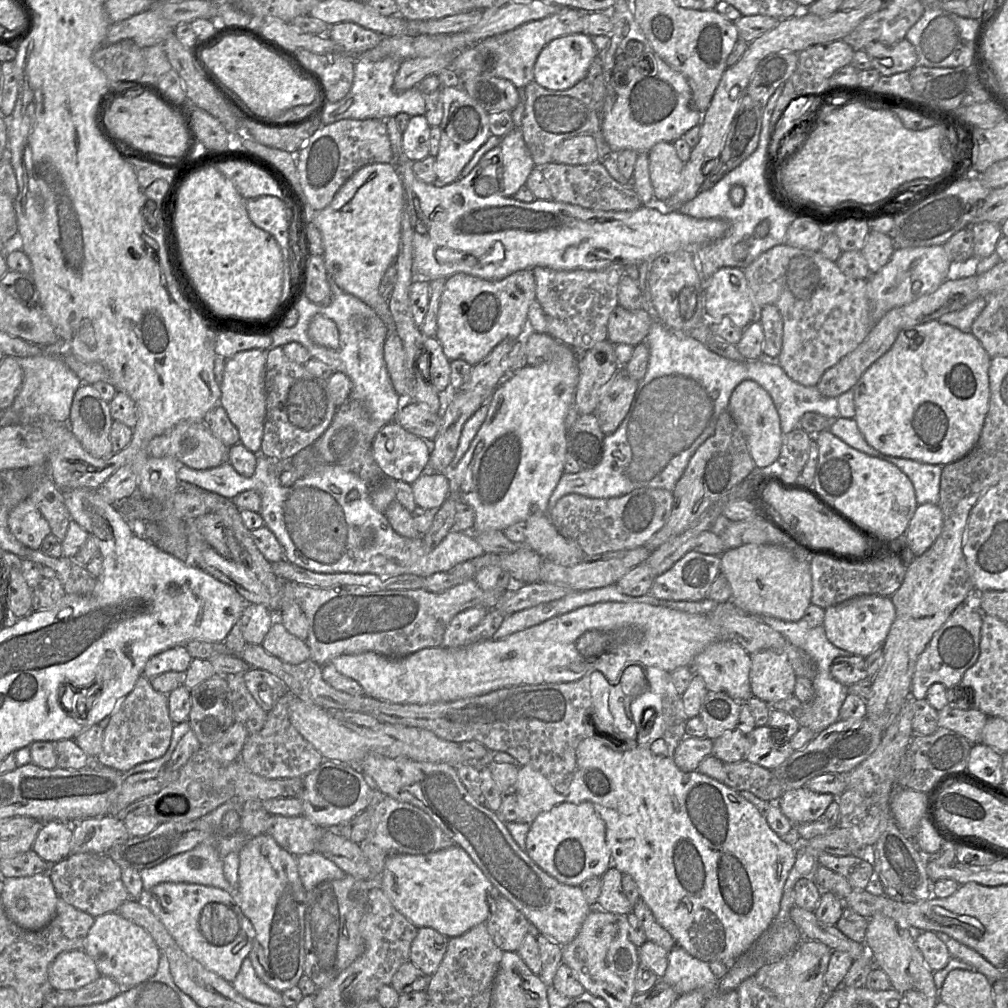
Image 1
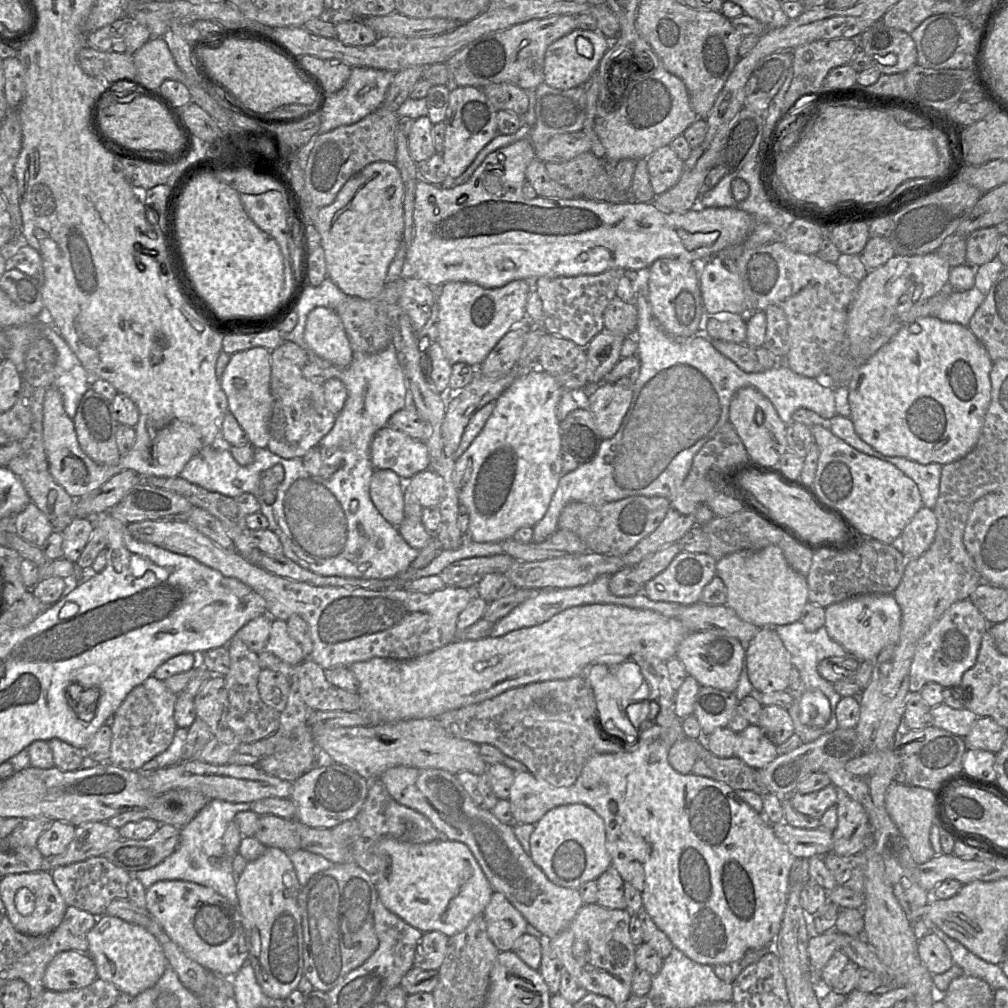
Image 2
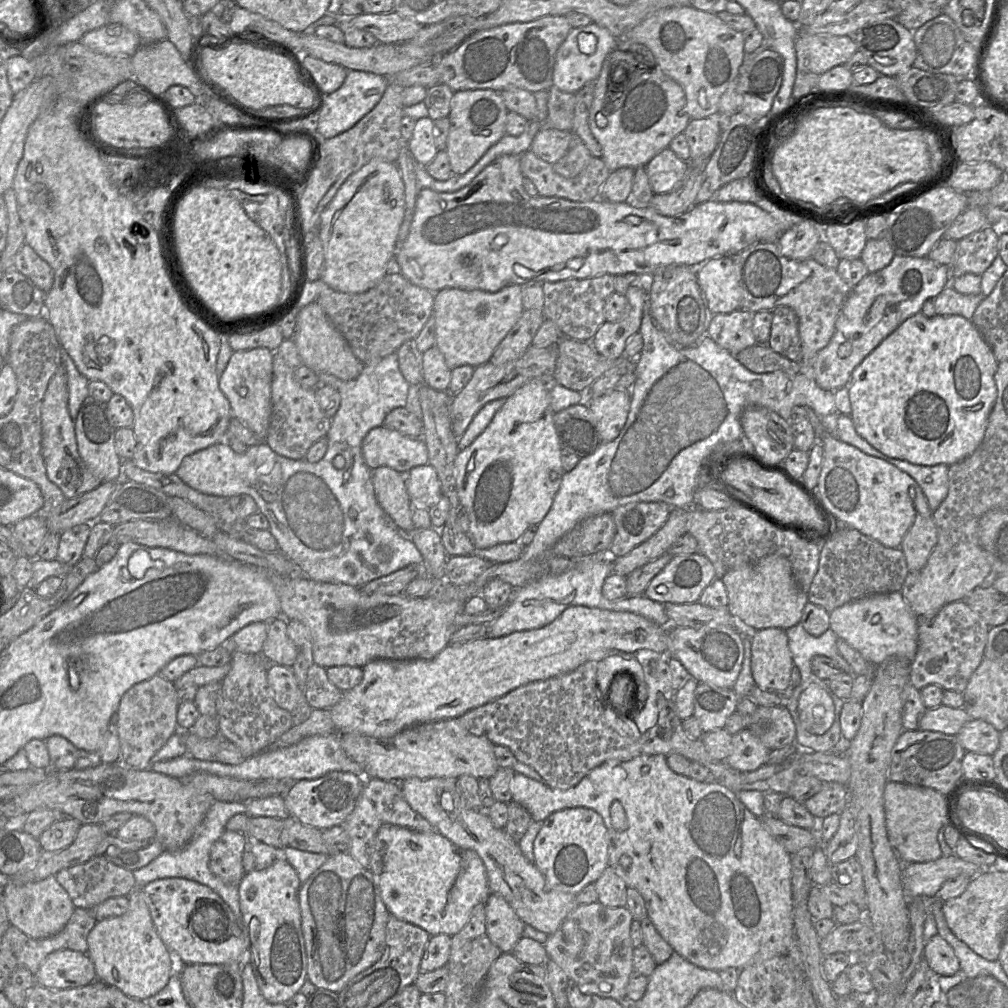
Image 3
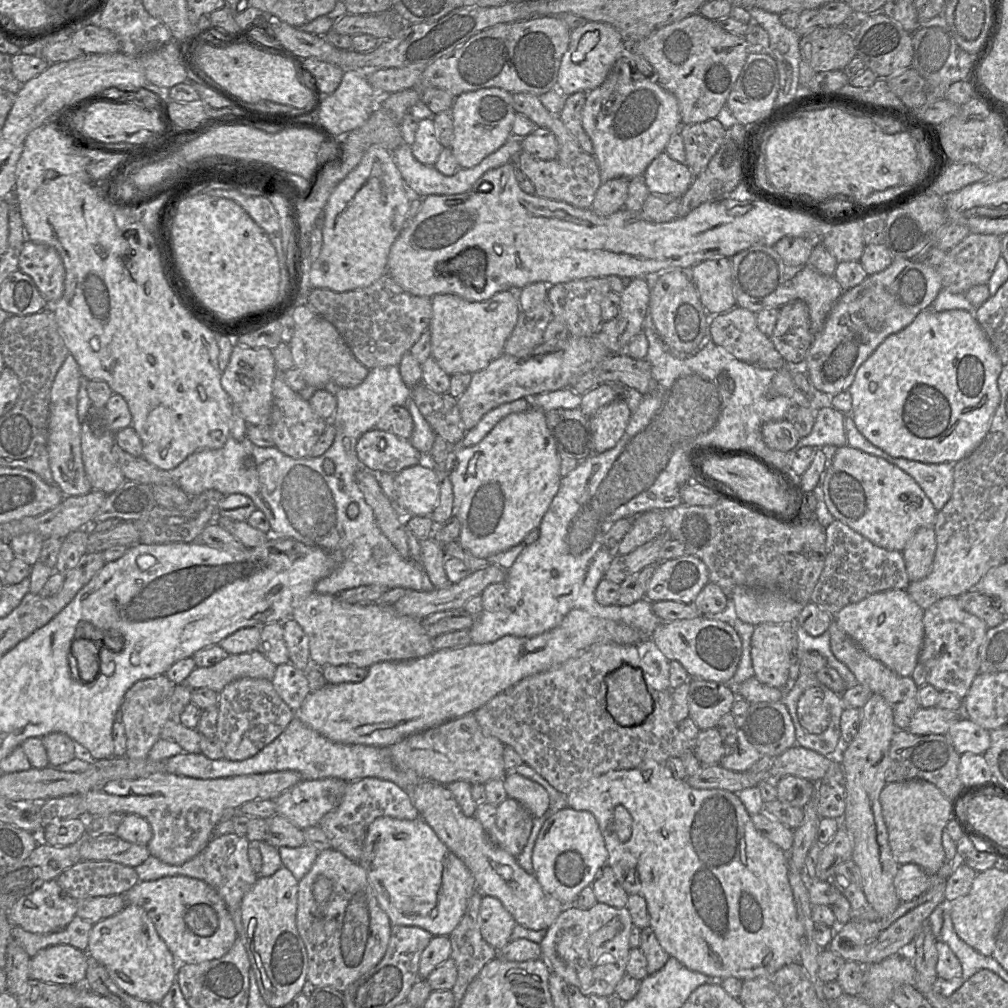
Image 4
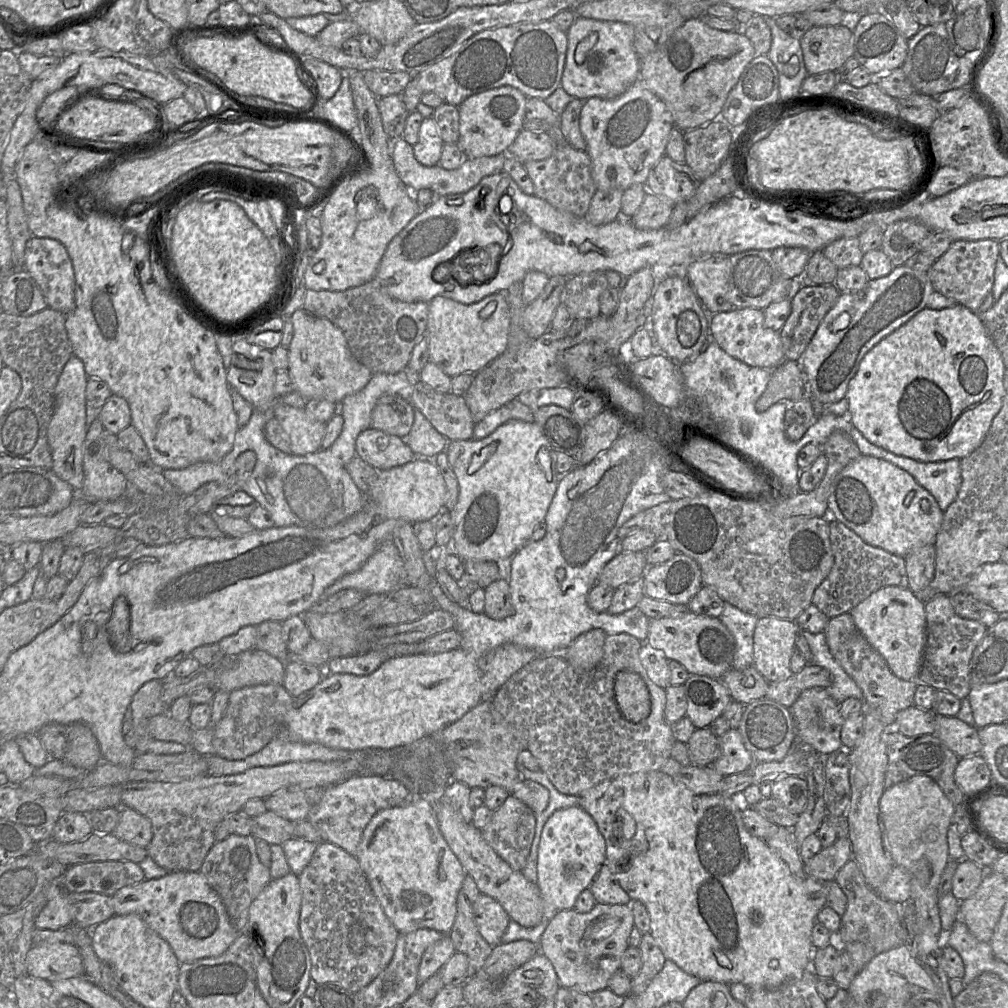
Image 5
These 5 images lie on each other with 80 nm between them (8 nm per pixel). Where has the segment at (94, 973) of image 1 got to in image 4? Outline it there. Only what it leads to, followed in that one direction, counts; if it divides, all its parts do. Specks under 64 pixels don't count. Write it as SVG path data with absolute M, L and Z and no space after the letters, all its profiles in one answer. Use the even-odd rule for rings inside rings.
M60 944L40 950L30 959L29 976L58 985L82 985L89 962L87 951Z

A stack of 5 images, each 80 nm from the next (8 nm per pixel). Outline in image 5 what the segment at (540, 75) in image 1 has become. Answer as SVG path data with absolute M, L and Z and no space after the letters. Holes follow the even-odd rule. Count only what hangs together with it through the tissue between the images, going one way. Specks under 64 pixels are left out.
M578 17L567 31L568 48L560 86L573 98L614 99L639 81L639 58L634 49L634 27L623 22Z

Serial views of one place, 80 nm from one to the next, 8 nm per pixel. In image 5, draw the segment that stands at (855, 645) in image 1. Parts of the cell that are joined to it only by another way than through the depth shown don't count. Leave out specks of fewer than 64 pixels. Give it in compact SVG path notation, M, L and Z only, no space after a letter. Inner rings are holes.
M886 586L873 592L850 611L869 643L885 658L891 671L903 680L916 680L926 647L926 609L910 588Z

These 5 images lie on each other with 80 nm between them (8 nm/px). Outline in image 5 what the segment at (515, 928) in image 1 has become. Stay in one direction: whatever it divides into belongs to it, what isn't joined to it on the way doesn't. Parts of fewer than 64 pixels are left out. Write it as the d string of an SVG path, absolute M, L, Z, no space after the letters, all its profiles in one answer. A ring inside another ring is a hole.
M481 894L473 905L473 914L479 933L491 946L500 943L510 917L498 901Z

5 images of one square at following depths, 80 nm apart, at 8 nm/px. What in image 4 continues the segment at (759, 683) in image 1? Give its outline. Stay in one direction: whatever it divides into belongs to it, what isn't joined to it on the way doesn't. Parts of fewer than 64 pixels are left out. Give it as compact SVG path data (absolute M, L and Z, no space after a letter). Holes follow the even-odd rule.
M761 623L755 626L751 640L754 676L763 684L785 689L790 684L789 668L795 650L795 623Z

